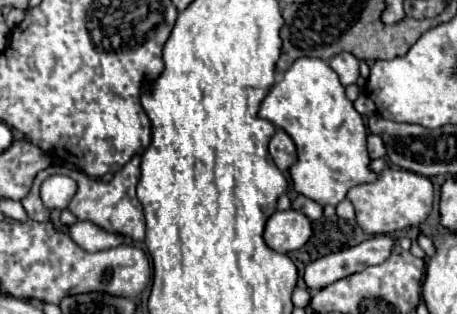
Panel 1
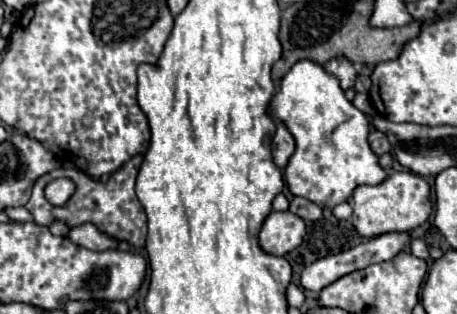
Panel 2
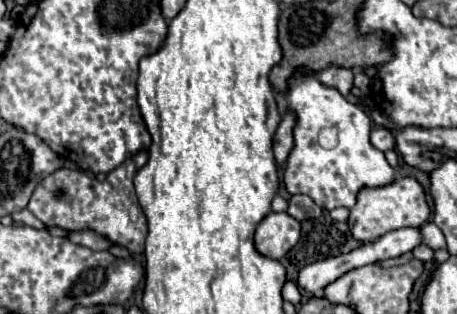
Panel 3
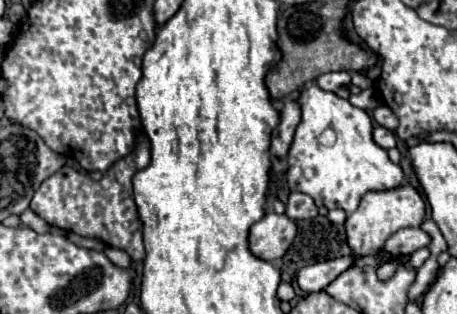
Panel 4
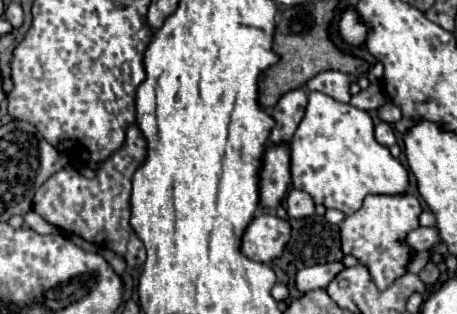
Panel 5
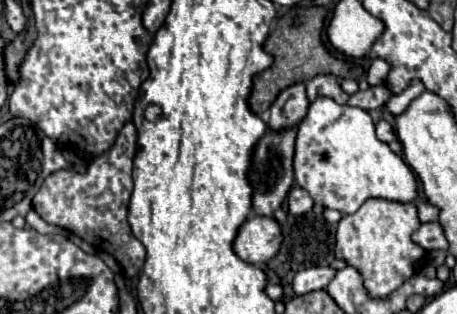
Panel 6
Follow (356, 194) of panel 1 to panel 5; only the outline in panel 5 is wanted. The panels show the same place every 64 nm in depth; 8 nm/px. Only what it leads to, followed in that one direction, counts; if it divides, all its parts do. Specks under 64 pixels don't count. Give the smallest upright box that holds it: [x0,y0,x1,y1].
[340,192,422,290]

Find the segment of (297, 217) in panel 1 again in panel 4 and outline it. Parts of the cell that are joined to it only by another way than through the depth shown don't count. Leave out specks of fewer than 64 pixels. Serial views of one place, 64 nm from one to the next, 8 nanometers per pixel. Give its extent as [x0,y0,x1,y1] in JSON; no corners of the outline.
[250,214,296,260]

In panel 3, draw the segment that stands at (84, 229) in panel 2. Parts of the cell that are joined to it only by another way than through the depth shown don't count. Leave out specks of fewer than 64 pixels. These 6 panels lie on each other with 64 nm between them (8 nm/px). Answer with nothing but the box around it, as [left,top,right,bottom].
[68,230,112,250]

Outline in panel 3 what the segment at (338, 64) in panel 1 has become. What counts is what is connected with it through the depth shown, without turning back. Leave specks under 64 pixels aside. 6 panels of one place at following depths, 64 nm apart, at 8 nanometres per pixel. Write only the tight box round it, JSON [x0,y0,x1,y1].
[318,64,354,96]

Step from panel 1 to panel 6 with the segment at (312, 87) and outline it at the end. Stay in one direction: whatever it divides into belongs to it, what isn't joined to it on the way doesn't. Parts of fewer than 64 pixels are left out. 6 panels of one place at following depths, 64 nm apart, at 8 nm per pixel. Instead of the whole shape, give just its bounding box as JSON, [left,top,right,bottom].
[294,96,416,214]

